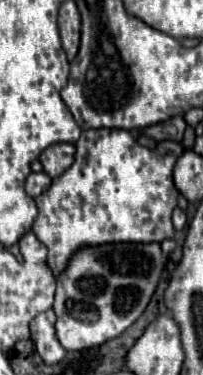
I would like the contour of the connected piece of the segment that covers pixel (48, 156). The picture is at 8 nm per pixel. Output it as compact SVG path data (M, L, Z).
M73 143L51 145L41 153L39 161L43 163L43 169L49 177L59 177L75 161L75 145Z

